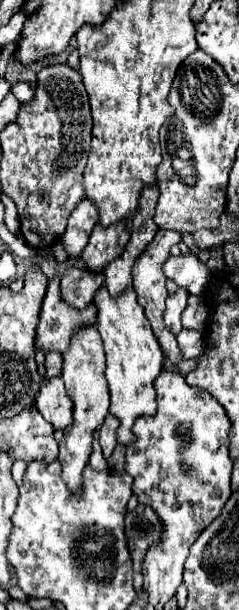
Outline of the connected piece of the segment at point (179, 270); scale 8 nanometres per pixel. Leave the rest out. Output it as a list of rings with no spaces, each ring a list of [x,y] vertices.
[[[189,252],[181,256],[169,256],[169,260],[163,266],[163,272],[169,280],[173,280],[177,286],[183,286],[187,292],[201,296],[205,292],[205,284],[209,280],[209,268],[199,262],[199,258]]]

